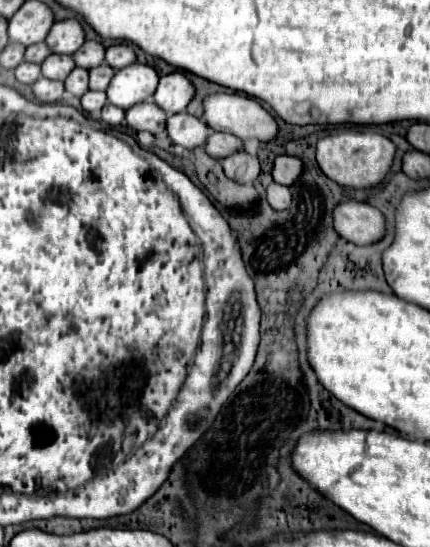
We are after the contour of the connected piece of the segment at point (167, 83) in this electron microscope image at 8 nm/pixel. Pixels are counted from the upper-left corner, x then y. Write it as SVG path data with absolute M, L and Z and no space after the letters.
M173 72L173 74L161 76L153 100L159 108L163 108L167 116L171 116L171 114L183 112L189 100L193 98L193 94L195 94L193 84L181 72Z

